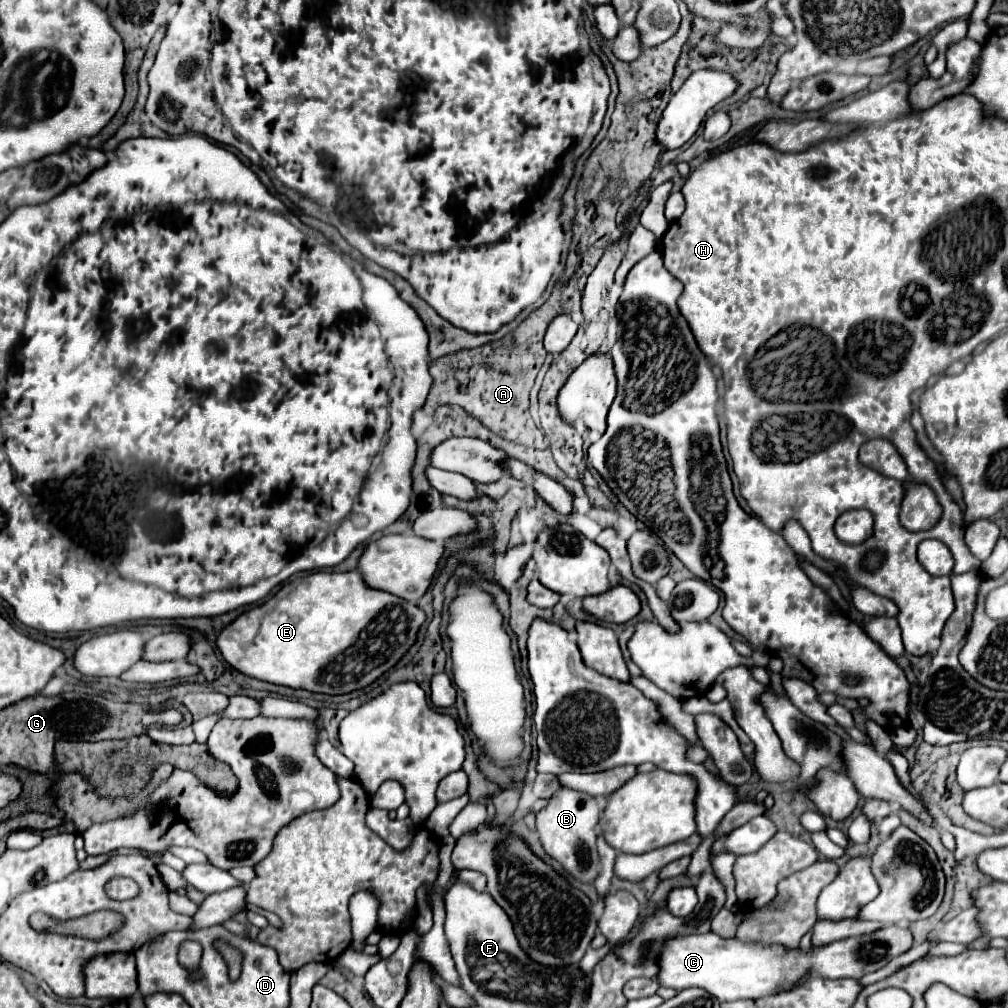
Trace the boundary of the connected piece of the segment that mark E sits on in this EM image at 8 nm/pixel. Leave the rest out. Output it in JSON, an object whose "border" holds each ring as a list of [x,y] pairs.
{"border":[[[357,570],[315,572],[283,584],[267,602],[229,622],[217,638],[217,648],[225,662],[245,676],[309,692],[347,694],[365,688],[393,668],[415,642],[423,620],[425,614],[415,604],[365,586]]]}

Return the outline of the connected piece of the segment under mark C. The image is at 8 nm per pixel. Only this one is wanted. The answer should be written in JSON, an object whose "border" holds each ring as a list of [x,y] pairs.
{"border":[[[895,924],[885,926],[869,936],[845,938],[831,942],[825,948],[811,948],[809,952],[785,950],[783,946],[765,946],[753,942],[741,942],[737,938],[723,940],[713,932],[689,934],[687,938],[671,938],[659,954],[659,984],[673,990],[703,988],[719,1002],[741,1000],[741,998],[763,998],[775,994],[779,986],[791,988],[807,972],[819,972],[823,978],[855,978],[881,970],[893,958],[901,956],[913,946],[913,936],[907,928]]]}

